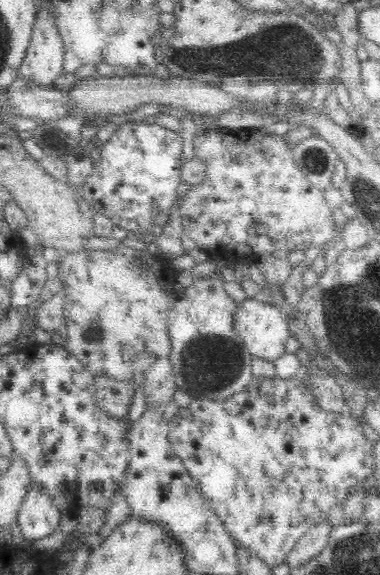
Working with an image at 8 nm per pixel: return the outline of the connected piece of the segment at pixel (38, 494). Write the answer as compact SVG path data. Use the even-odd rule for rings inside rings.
M31 482L28 491L17 513L17 523L24 543L50 535L58 529L60 521L59 507L38 484Z

